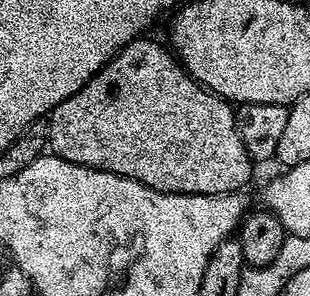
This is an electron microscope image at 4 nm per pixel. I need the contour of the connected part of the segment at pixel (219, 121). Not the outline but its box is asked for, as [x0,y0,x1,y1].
[48,35,253,195]

